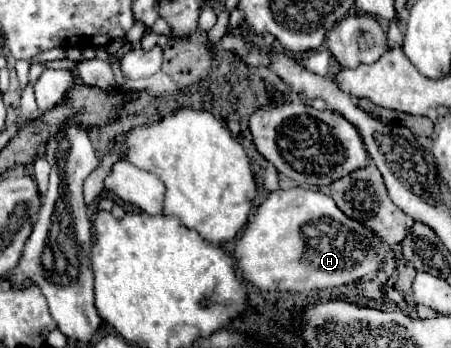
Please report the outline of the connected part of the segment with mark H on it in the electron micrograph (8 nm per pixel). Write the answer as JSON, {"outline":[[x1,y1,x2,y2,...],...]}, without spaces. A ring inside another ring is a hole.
{"outline":[[279,189,249,217,235,245,241,277,261,291,313,291,353,283,377,269,381,239,349,219,329,195,311,189]]}

